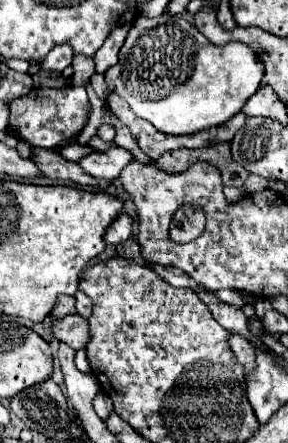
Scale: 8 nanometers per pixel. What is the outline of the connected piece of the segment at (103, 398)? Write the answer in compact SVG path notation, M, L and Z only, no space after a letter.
M99 393L97 395L97 399L93 401L93 407L95 407L95 413L99 413L101 421L107 421L109 419L107 415L113 413L113 401L105 393Z

